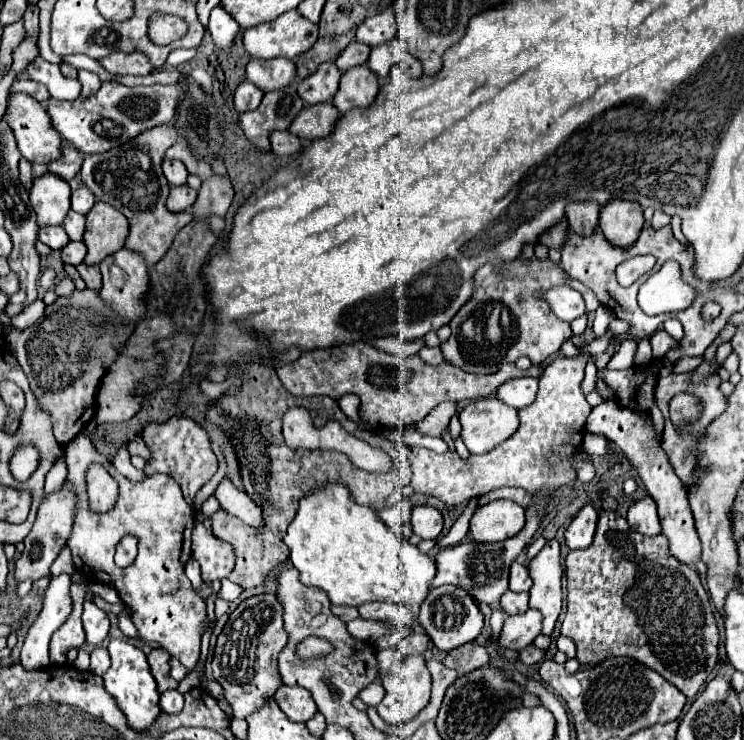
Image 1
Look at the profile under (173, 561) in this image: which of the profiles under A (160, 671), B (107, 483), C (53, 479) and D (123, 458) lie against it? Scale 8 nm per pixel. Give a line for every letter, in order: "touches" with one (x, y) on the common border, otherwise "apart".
A: touches (163, 648)
B: touches (113, 478)
C: touches (66, 469)
D: touches (125, 476)

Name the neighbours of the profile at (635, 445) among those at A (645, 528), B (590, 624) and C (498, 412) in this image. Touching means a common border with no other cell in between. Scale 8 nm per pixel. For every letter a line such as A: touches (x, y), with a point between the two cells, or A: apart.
A: touches (656, 512)
B: touches (674, 556)
C: apart

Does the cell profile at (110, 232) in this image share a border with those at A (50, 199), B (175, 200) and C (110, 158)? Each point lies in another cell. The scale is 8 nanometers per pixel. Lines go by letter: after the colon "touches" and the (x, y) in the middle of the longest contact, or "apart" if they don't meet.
A: apart
B: apart
C: touches (122, 213)

